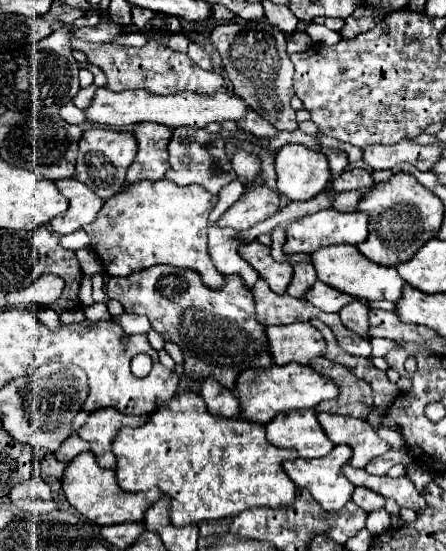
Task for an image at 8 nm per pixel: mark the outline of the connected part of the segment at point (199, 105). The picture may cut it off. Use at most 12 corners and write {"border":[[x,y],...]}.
{"border":[[98,88],[84,110],[112,128],[158,122],[204,128],[238,120],[246,102],[228,92],[202,96]]}

